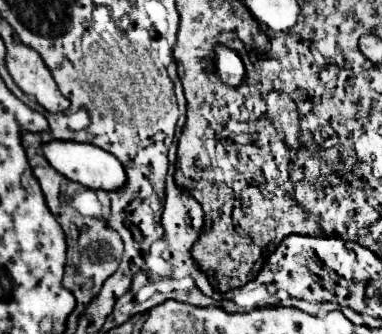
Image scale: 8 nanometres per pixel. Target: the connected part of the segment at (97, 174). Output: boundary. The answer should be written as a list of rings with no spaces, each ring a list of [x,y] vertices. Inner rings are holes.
[[[51,140],[41,144],[43,156],[47,158],[47,162],[63,176],[67,176],[69,180],[75,180],[91,190],[117,190],[125,184],[125,170],[121,166],[121,162],[105,152],[103,148],[95,146],[95,144],[87,144],[87,142],[59,142],[59,140]]]

